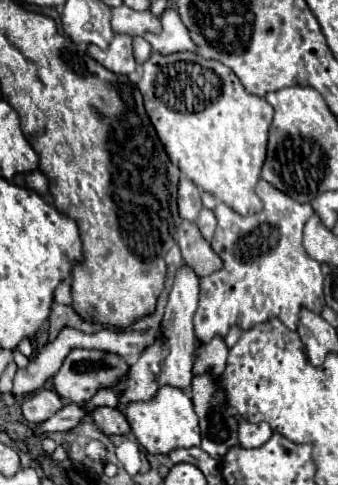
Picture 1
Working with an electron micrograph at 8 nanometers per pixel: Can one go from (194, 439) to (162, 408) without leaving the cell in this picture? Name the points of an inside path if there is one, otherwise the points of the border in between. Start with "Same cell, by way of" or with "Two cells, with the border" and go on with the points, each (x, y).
Same cell, by way of (178, 426)

